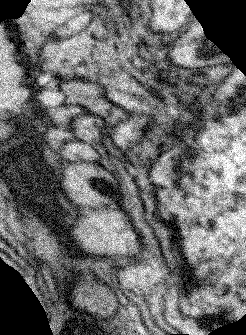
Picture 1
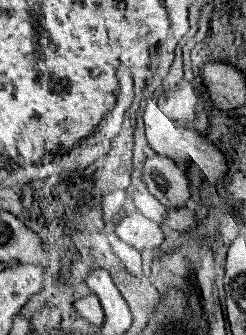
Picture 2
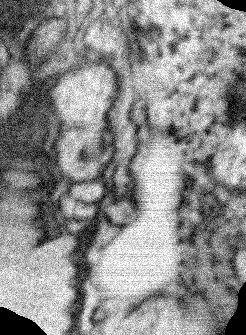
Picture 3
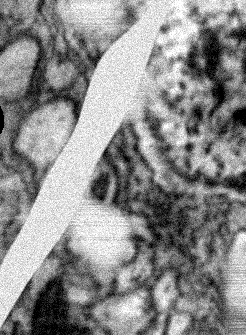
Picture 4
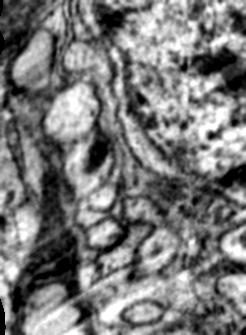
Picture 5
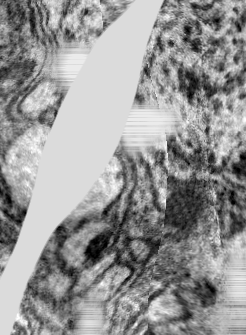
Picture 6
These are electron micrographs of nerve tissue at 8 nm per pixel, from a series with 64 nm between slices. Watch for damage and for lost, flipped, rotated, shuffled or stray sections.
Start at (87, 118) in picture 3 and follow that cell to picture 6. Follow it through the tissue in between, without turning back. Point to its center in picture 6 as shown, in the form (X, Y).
(29, 166)

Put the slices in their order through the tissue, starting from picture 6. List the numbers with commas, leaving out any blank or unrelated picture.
6, 2, 4, 5, 1, 3

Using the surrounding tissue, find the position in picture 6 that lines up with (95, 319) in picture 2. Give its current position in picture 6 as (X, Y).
(163, 316)

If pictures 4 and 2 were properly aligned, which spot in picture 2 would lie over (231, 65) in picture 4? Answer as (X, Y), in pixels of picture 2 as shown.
(18, 41)

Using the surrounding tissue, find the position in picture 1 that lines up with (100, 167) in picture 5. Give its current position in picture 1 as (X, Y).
(91, 172)

